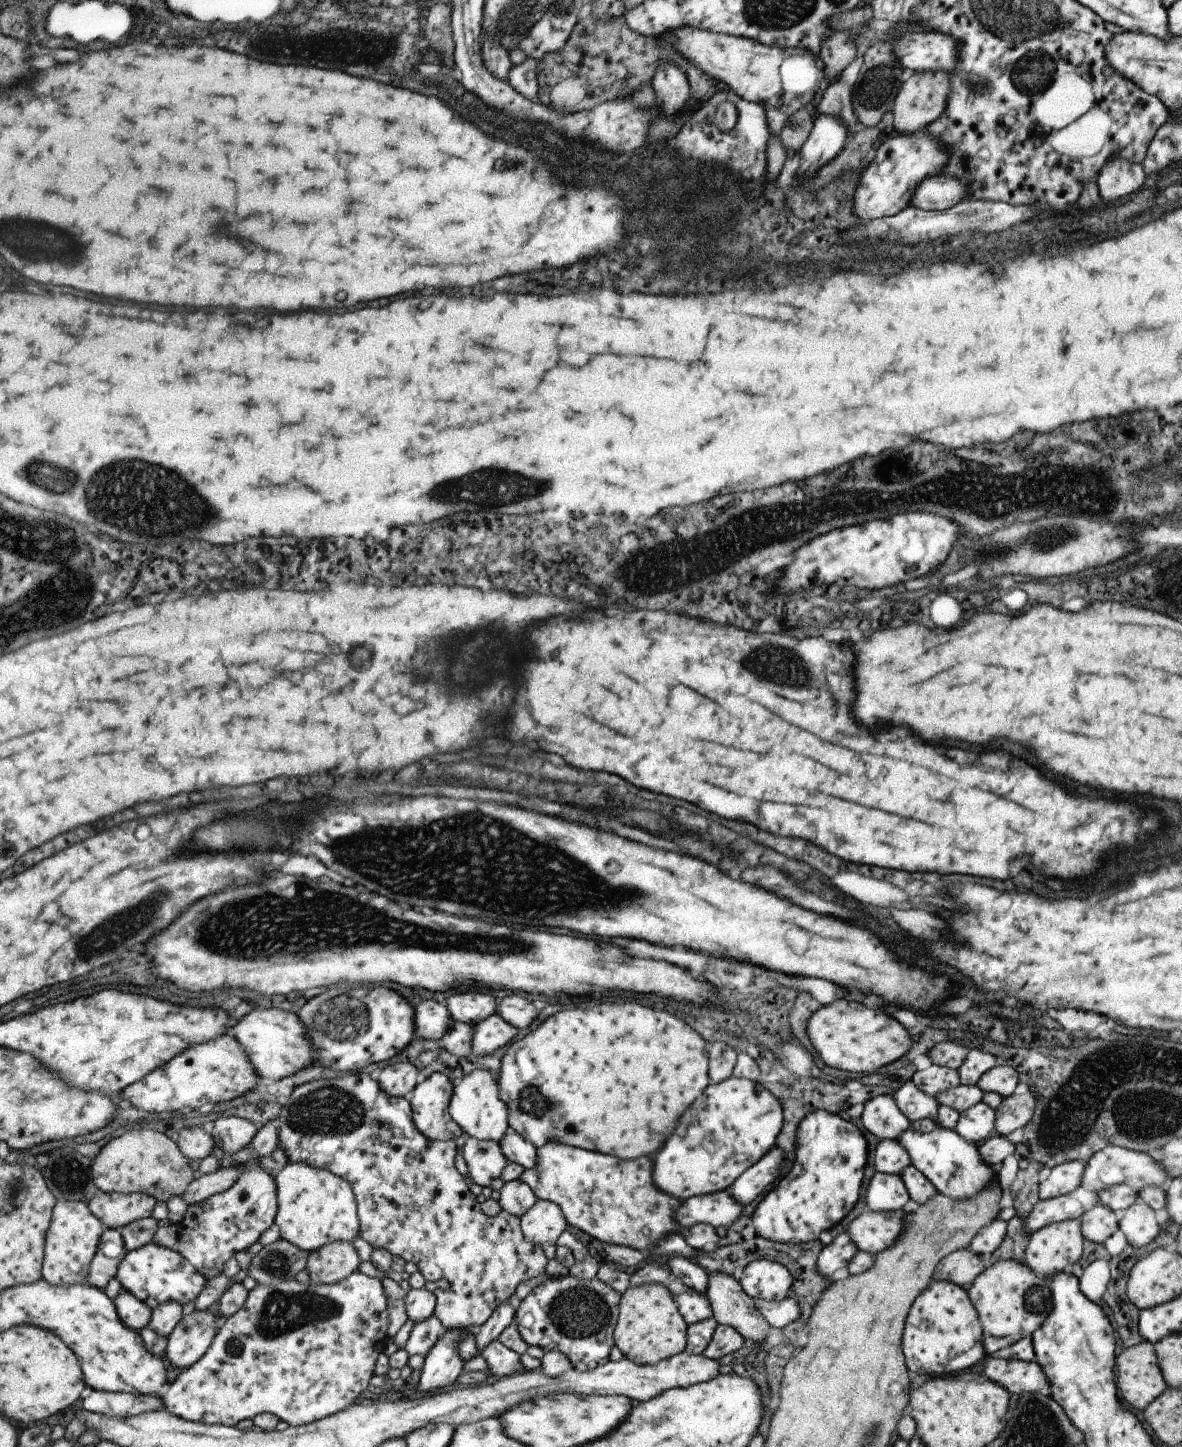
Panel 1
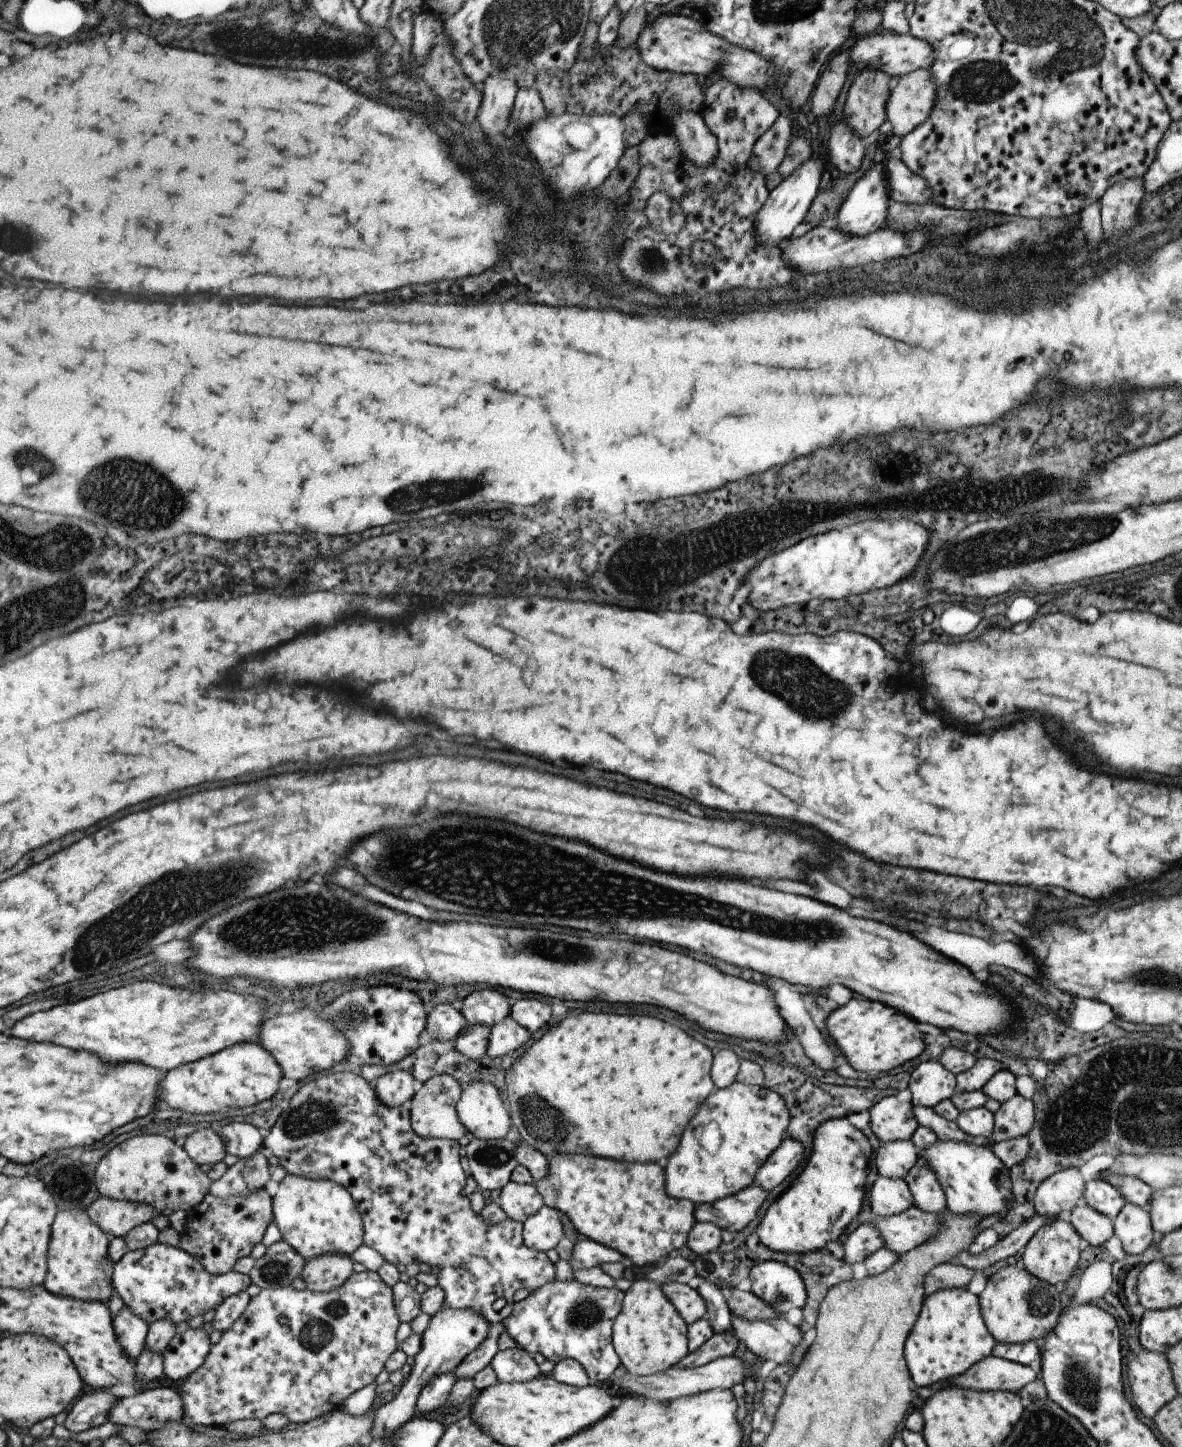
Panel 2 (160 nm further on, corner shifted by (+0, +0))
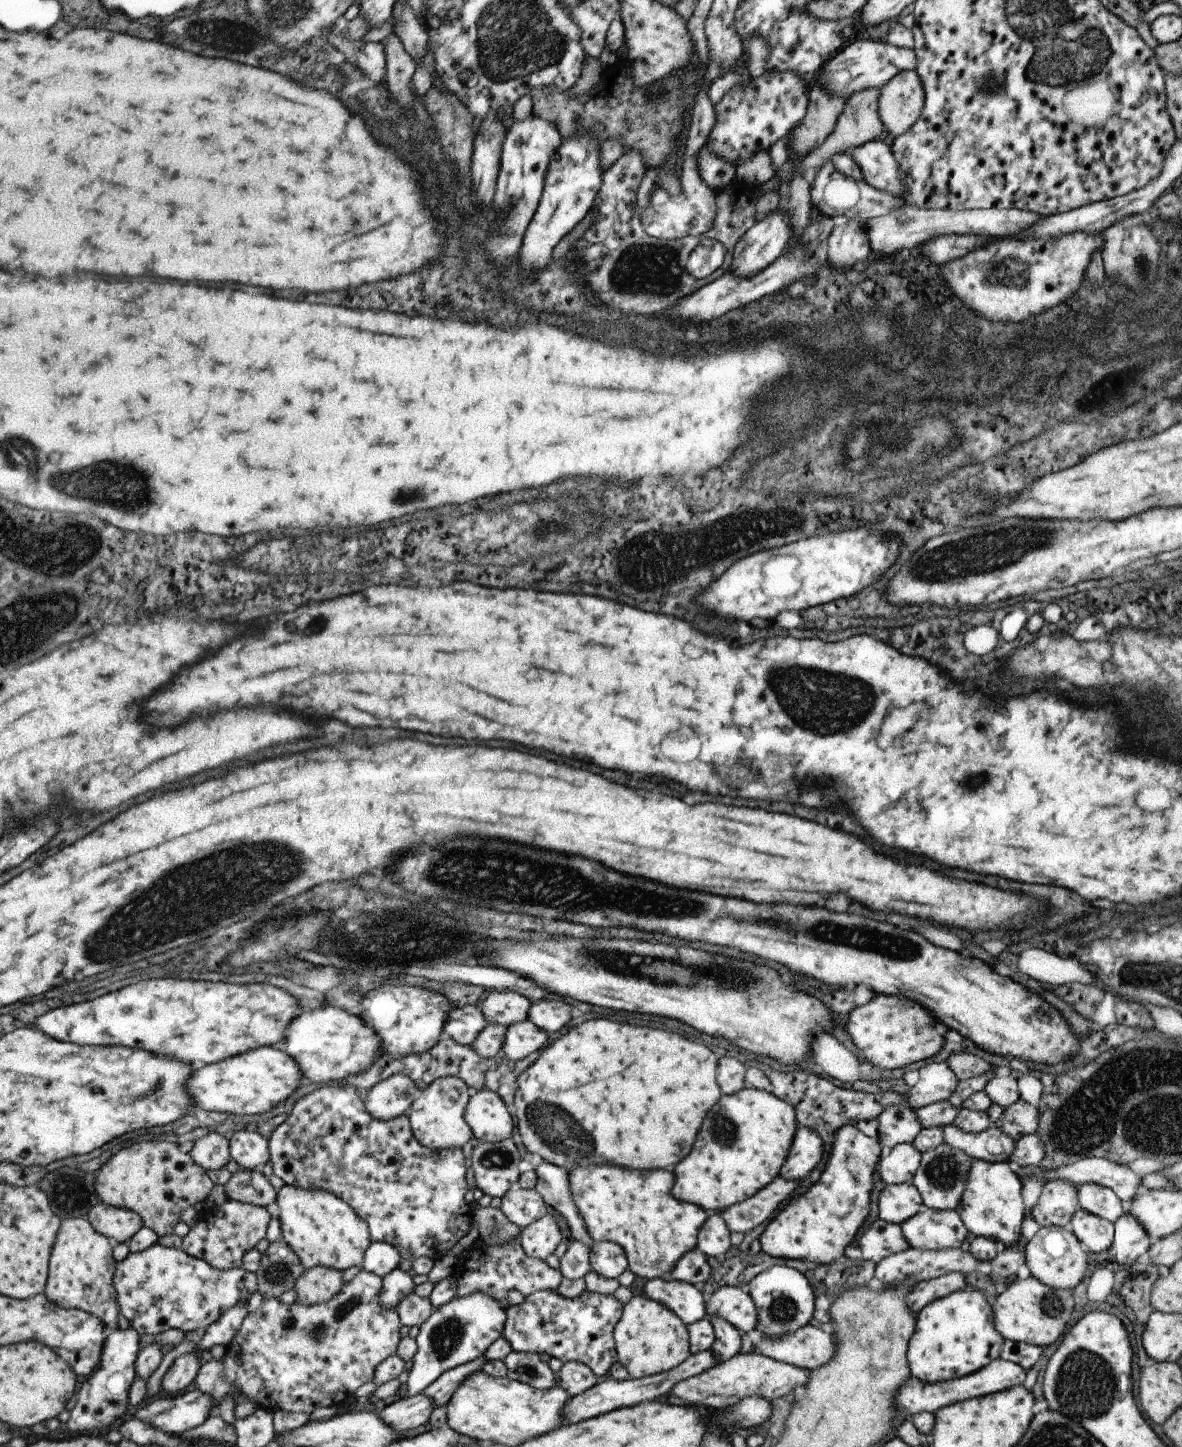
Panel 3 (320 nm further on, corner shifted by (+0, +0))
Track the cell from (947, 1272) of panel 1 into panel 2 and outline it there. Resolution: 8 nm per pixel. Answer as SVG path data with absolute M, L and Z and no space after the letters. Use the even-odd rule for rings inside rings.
M954 1261L934 1266L923 1279L924 1298L941 1289L963 1289L973 1278L974 1270Z

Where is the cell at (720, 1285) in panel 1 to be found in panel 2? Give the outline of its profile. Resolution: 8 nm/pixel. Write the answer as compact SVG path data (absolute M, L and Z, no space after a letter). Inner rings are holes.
M731 1314L730 1317L733 1335L753 1354L777 1365L791 1364L789 1358L801 1342L804 1330L787 1323L783 1316L751 1322Z

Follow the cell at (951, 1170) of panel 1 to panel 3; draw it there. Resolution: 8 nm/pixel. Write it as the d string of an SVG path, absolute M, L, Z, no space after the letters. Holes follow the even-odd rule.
M973 1159L966 1175L966 1189L961 1193L955 1210L973 1236L999 1241L1007 1248L1014 1247L1021 1235L1021 1222L1025 1218L1021 1183L1015 1174L1015 1167L1007 1162L990 1163Z

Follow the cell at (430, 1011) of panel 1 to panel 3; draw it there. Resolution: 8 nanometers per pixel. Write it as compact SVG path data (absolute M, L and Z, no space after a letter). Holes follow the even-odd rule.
M478 1004L465 1005L447 1013L443 1030L460 1045L471 1045L486 1023Z

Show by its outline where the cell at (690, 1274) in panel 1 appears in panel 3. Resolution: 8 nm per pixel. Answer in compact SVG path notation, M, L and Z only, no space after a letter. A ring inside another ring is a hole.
M711 1317L709 1320L714 1332L714 1339L710 1348L712 1364L716 1365L739 1353L741 1332L723 1319Z

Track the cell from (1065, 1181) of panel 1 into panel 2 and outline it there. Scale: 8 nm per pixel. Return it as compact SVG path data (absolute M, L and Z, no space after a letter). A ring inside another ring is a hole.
M1077 1169L1057 1171L1041 1181L1034 1192L1034 1210L1040 1217L1057 1218L1059 1212L1069 1212L1082 1196L1085 1182Z

